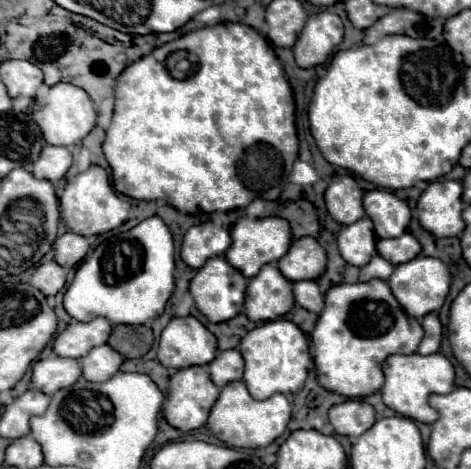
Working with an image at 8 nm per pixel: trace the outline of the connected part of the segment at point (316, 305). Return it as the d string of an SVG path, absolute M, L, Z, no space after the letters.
M301 281L301 283L293 283L293 293L295 293L295 301L297 305L305 307L307 311L313 313L321 313L325 307L325 297L319 291L319 285L315 281Z

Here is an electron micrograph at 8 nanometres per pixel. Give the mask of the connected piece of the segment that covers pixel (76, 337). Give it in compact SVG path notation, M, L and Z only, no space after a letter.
M101 317L87 323L73 321L67 325L63 333L55 337L53 351L59 357L73 357L73 359L85 357L93 347L105 345L111 331L113 331L113 325Z

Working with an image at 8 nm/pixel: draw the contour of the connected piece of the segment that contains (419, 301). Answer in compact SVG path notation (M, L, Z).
M419 255L417 259L413 259L409 263L397 265L393 275L389 277L389 287L395 295L395 299L407 311L407 315L411 315L415 319L441 309L441 305L445 303L445 297L449 293L449 283L451 283L451 275L449 275L447 265L441 259L433 259L433 257L425 257L425 255Z

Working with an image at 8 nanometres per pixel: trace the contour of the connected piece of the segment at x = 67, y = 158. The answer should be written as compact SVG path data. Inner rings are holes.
M45 145L41 151L41 157L37 159L37 163L33 167L33 175L37 175L39 179L49 179L55 183L61 177L65 177L71 163L73 163L73 157L71 157L67 147Z

